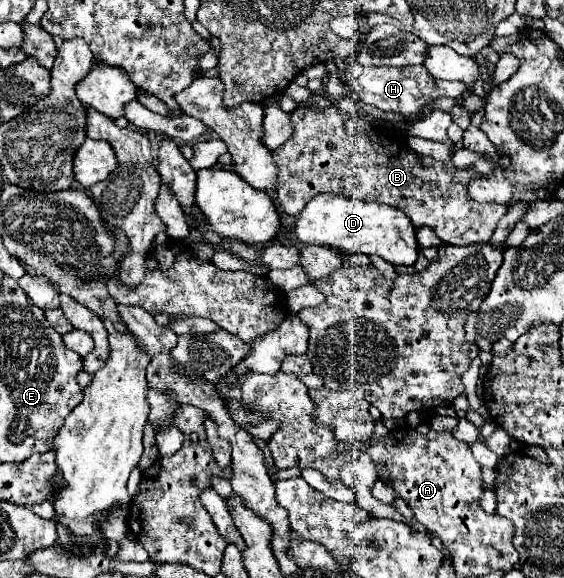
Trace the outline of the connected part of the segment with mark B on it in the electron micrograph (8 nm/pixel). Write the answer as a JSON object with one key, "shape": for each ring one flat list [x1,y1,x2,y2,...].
{"shape":[[334,104,320,112,296,108,290,114,290,118,294,122,292,138,288,142,284,142,278,150,272,152,274,162,278,166,276,198,286,214,298,216,304,210,304,206,308,204,308,200,312,200,318,194,330,192,330,194,338,194,338,196,348,196,348,198,366,200,366,202,380,202,380,204,400,208,412,220,412,224,416,228,422,228,422,226,432,228,444,244,470,244,470,242,488,242,496,230,500,216,504,216,508,210,508,206,504,206,504,204,474,202,466,190,468,182,454,180,456,172,462,172,462,170,472,172,472,166,456,168,452,160,442,162,442,160,432,160,428,156,420,156,406,144,406,134,400,130,396,134,396,128,392,128,392,126,384,126,384,124,376,126,376,124,366,122,368,130,350,132,344,126,344,120,352,118,352,116]]}

